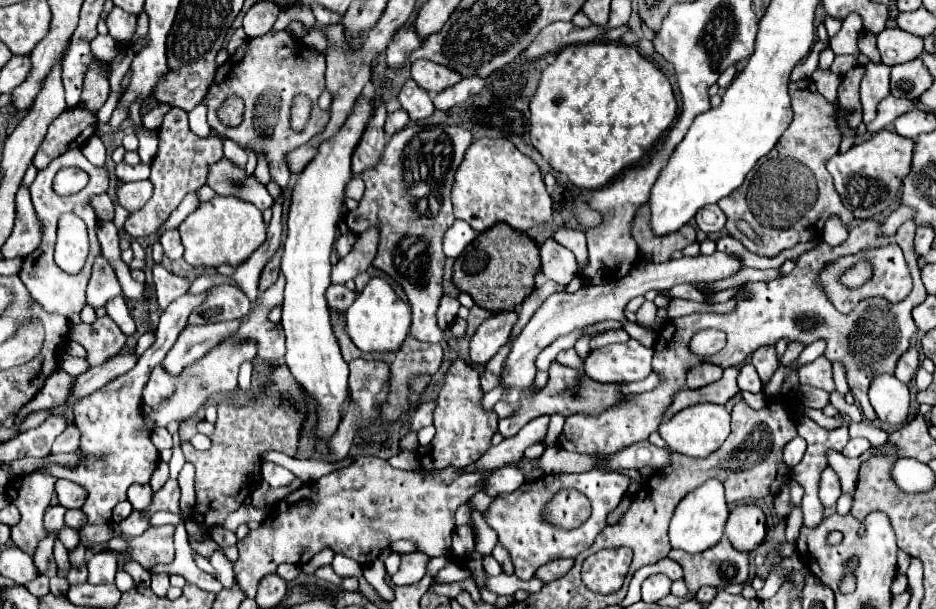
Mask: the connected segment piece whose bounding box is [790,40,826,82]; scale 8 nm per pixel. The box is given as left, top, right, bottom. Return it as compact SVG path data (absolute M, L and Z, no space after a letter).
M817 40L808 56L806 56L806 58L804 58L796 68L794 68L790 80L796 82L796 80L800 80L800 78L810 78L812 72L818 68L819 55L824 48L826 48L826 44Z

